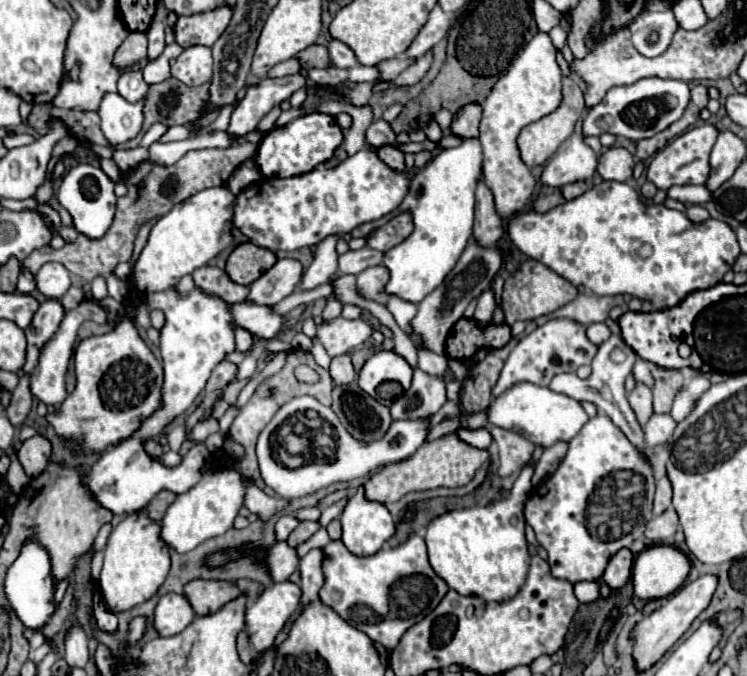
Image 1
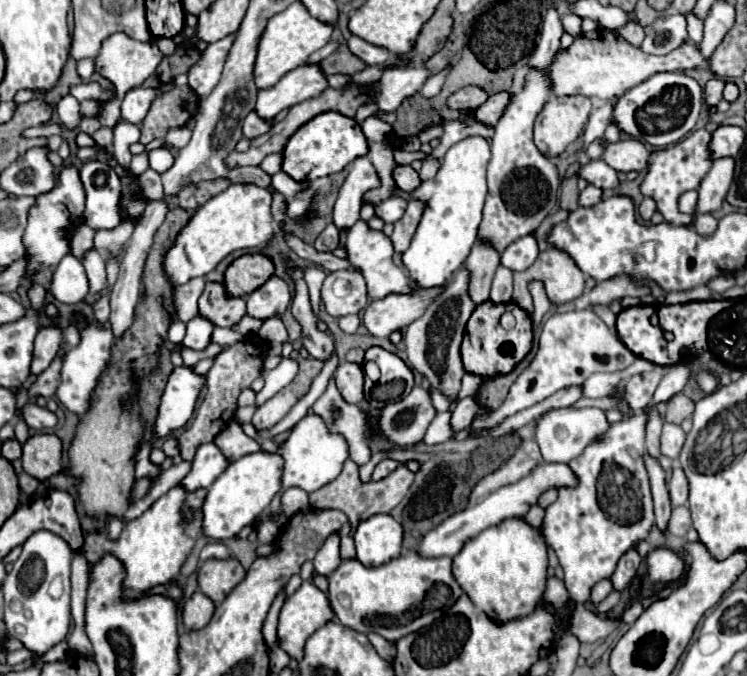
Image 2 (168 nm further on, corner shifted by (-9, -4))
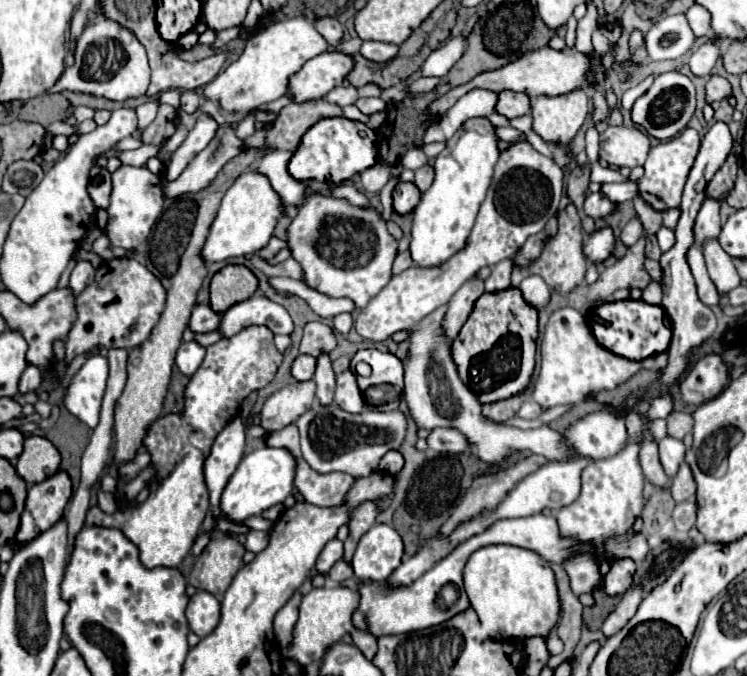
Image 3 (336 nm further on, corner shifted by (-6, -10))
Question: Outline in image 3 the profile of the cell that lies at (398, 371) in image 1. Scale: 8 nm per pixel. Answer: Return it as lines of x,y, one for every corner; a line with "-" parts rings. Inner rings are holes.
376,348
372,350
360,350
356,352
356,356
352,358
354,364
356,362
368,362
372,366
372,376
370,378
362,378
358,380
360,384
360,390
366,390
370,386
376,386
376,384
398,384
404,388
404,380
402,380
402,362
390,354
390,352
380,352

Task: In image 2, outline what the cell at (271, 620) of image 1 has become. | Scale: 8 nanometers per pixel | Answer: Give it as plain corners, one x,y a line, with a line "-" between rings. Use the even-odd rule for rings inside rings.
303,582
301,588
285,600
283,608
281,608
281,614
279,614
279,630
277,630
277,636
279,636
279,644
281,648
295,660
301,660
303,658
303,648
305,648
305,642
307,638
321,626
325,626
327,622
331,622
335,618
335,612
329,604
329,598
323,590
319,590
313,582

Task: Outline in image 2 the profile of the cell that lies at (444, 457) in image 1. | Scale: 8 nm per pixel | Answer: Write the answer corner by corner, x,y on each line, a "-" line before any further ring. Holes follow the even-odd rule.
347,460
343,464
341,474
333,482
329,482
329,484
325,484
319,490
315,490
315,492
309,494
309,502
311,502
313,508
319,508
319,510
333,508
333,510
345,512
349,516
351,536
353,536
353,532
355,532
355,528
357,528
359,522
367,520
369,516
375,516
375,514
389,514
403,500
403,494
409,490
409,486
411,486
413,480
415,480
415,474
405,464
401,464
395,472
391,472
387,478
383,478
379,482
373,482
373,480
361,482
361,478
359,478
359,466
355,462
351,462
351,460

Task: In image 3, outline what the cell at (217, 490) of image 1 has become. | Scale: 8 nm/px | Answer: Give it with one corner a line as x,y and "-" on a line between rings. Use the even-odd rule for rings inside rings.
268,446
256,448
254,452
246,454
242,458
236,472
230,476
230,480
222,492
220,510
226,520
240,524
252,516
262,514
264,510
272,508
274,504
284,502
284,498
292,492
292,482
294,482
294,458
290,456
288,450
268,448

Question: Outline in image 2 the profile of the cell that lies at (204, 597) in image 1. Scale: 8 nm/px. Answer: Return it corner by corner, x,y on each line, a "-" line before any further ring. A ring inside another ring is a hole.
235,556
227,560
209,558
199,568
199,588
213,602
223,602
223,598
245,578
245,570

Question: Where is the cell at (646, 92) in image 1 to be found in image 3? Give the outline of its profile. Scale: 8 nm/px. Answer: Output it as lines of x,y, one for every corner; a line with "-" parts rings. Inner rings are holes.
664,72
654,78
652,86
634,102
632,122
638,128
644,128
646,136
656,140
670,140
678,136
690,122
696,110
696,90
688,76
680,72

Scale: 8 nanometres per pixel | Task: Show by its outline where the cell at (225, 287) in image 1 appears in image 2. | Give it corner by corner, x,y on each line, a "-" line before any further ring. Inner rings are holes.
207,282
201,298
199,298
199,314
213,322
215,326
231,328
245,316
245,300
229,298
225,294
223,284

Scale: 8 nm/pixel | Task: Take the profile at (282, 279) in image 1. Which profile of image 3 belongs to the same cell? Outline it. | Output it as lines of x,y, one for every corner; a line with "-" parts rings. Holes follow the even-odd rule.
254,294
222,314
220,332
224,336
234,336
248,326
268,326
274,334
290,334
294,328
286,308
264,294

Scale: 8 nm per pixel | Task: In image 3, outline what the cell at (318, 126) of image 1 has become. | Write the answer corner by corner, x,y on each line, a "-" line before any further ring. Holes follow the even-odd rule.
324,118
316,122
300,140
298,148
294,150
294,156
288,164
288,172
292,178
300,182
326,182
326,184
338,184
354,174
360,174
362,170
376,164
378,148
376,148
376,136
374,132
364,126
362,122
354,122
348,118

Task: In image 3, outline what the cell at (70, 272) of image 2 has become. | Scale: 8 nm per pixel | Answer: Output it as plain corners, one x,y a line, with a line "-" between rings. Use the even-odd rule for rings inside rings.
78,262
76,268
70,274
70,282
68,288
72,288
72,294
78,296
88,284
92,284
96,270
90,266
90,262

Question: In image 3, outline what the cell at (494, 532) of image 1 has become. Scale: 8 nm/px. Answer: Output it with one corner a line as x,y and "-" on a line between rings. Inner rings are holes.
510,544
478,548
464,566
464,590
476,610
482,628
494,640
548,636
558,620
560,598
550,564
536,552

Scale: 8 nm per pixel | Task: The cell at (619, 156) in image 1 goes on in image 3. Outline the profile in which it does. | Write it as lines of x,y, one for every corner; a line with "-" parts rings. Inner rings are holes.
608,126
608,130
600,134
600,158
616,168
644,166
648,150
650,140
636,126

